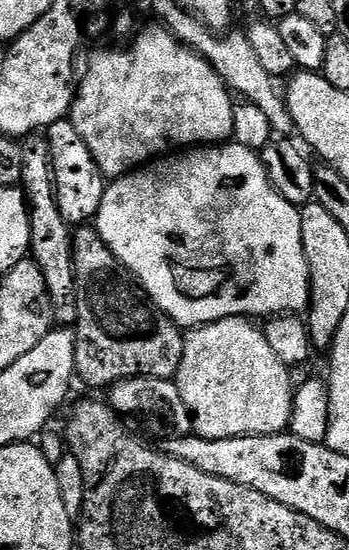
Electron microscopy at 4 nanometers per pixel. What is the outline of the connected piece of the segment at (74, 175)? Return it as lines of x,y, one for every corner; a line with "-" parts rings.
71,118
54,121
54,125
46,128
46,138
52,158
52,175
56,178
56,200
62,217
69,225
88,225
98,213
98,205
102,205
106,176
98,169
94,161
94,153
86,149
86,141
74,129

